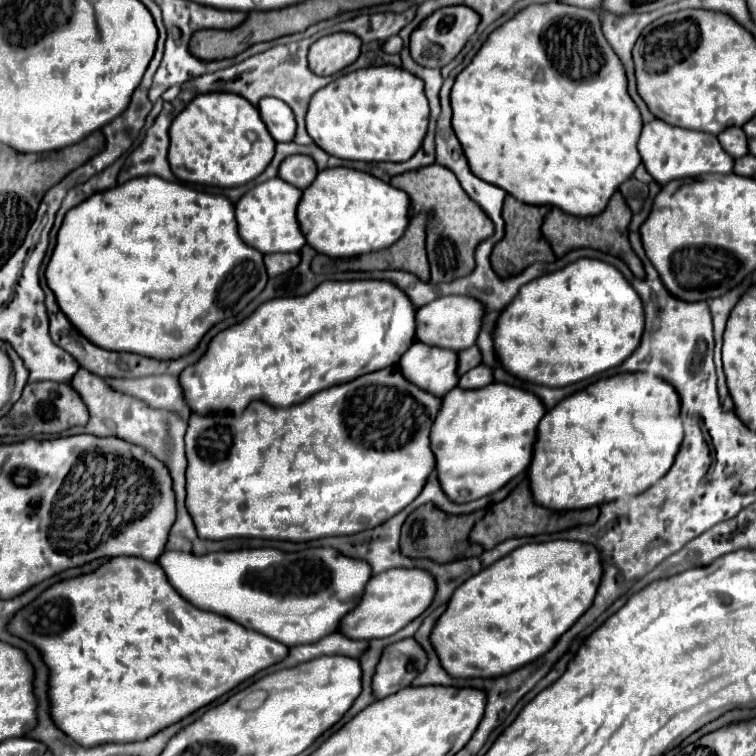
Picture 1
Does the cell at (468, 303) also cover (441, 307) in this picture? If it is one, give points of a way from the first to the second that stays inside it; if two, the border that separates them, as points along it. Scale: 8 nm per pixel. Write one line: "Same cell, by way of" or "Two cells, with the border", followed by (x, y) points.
Same cell, by way of (453, 314)

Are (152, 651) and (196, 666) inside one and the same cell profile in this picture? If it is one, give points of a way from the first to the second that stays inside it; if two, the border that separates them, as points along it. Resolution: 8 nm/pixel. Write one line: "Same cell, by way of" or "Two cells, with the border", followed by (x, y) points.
Same cell, by way of (168, 661), (196, 673)

